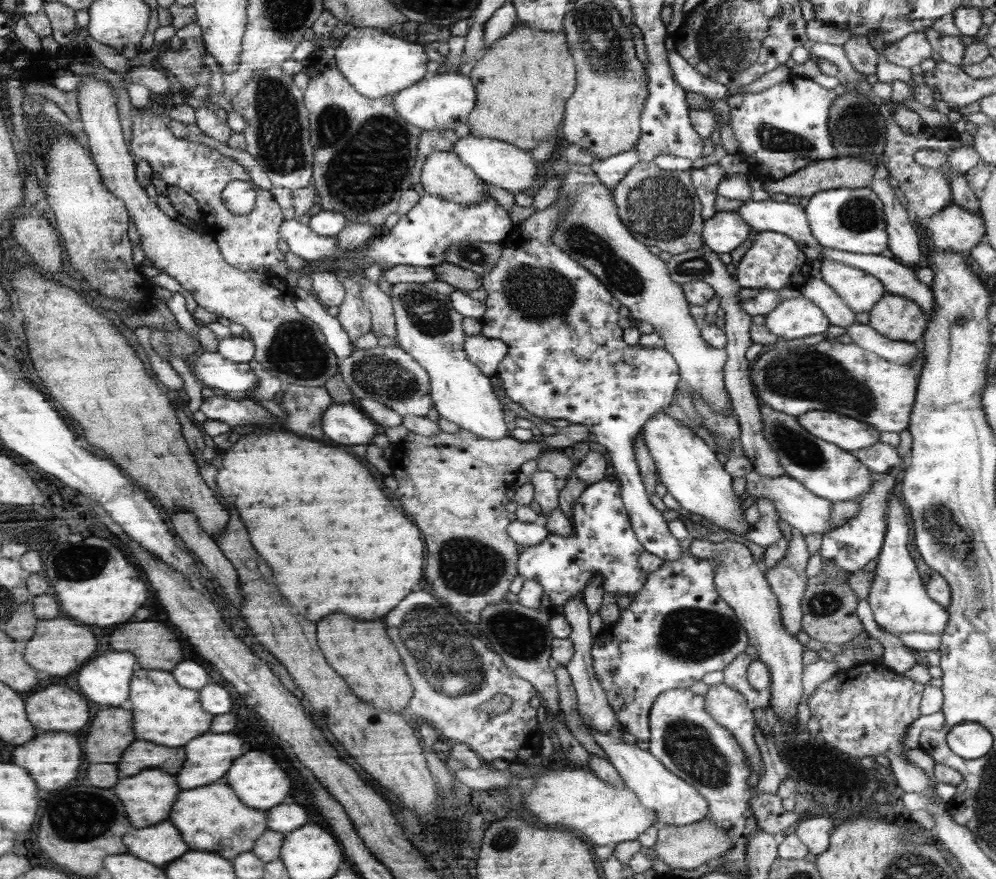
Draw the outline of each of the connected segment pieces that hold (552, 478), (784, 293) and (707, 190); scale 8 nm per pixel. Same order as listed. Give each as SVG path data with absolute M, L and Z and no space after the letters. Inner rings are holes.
M537 470L529 476L529 482L534 486L534 501L540 507L540 522L546 520L550 511L559 507L560 487L557 476L550 471ZM543 519L543 521L541 521Z
M742 288L736 300L741 302L742 308L752 316L765 316L772 312L782 301L798 298L800 289L782 288L782 290Z
M708 164L702 168L692 169L691 179L694 181L699 199L702 201L702 215L705 219L712 218L719 210L715 201L718 199L718 188L726 173L720 164Z

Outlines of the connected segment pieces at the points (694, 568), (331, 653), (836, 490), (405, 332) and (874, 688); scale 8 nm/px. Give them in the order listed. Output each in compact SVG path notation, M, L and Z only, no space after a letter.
M689 550L685 551L678 560L664 561L662 566L654 572L647 574L647 582L644 583L644 588L632 596L632 602L626 609L622 609L620 618L616 620L614 625L605 626L604 631L600 633L596 638L592 638L592 660L593 669L597 674L599 683L604 687L606 696L610 706L614 708L614 712L623 726L624 732L634 734L638 741L647 741L651 738L652 732L650 729L650 712L651 708L655 704L656 698L664 691L671 691L676 688L689 689L692 684L702 680L704 674L708 672L718 672L718 670L724 670L732 660L738 658L740 652L744 652L748 648L748 634L740 624L739 620L735 616L735 612L730 608L730 605L726 601L722 601L719 598L718 591L714 584L714 567L708 560L703 560L692 556Z
M346 614L326 616L320 624L318 634L319 647L331 663L332 668L350 685L368 704L387 711L402 714L402 710L414 698L415 687L401 665L401 656L396 644L388 638L382 620L356 620Z
M761 403L760 406L762 406L760 412L764 436L776 451L779 461L785 468L786 475L795 477L812 493L816 493L817 496L830 500L832 503L860 501L862 494L870 491L873 483L871 470L862 464L853 453L840 448L839 445L832 444L831 441L814 436L799 423L797 417L778 412L771 405Z
M407 282L395 285L390 288L389 296L393 302L397 346L411 353L427 369L431 379L431 396L434 398L436 412L439 412L440 417L457 424L460 428L476 433L476 436L488 440L508 438L508 428L502 418L502 402L498 400L487 373L484 373L467 356L466 334L462 326L463 316L454 309L449 296L432 292L422 286L422 283Z
M878 662L859 663L850 669L839 669L830 679L821 683L808 699L808 706L811 714L819 720L818 734L822 734L824 742L856 758L886 754L898 788L905 793L929 795L936 793L931 788L930 777L903 754L910 749L903 743L905 732L921 715L919 706L924 689L925 684L895 673Z

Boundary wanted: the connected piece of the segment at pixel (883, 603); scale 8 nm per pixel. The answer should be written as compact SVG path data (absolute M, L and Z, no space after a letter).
M890 493L888 508L886 508L886 534L877 557L879 560L876 576L872 580L867 596L872 616L878 627L888 634L922 632L922 634L942 636L948 624L948 611L934 602L926 593L916 562L908 552L908 540L910 540L910 524L908 524L904 504L900 502L898 494Z

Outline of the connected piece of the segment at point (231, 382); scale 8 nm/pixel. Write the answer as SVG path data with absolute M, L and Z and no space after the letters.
M200 351L200 357L193 356L192 361L192 374L211 389L248 392L258 384L258 375L254 374L248 363L232 362L218 352Z

